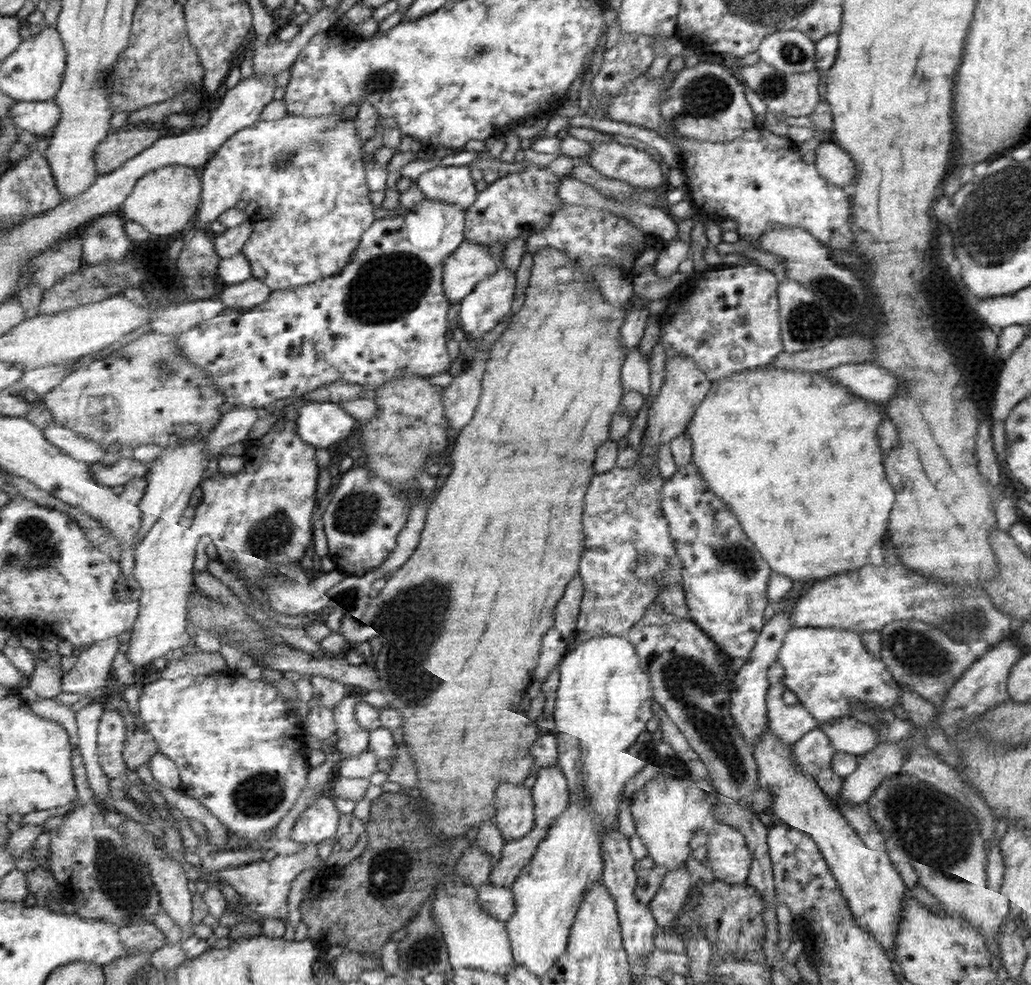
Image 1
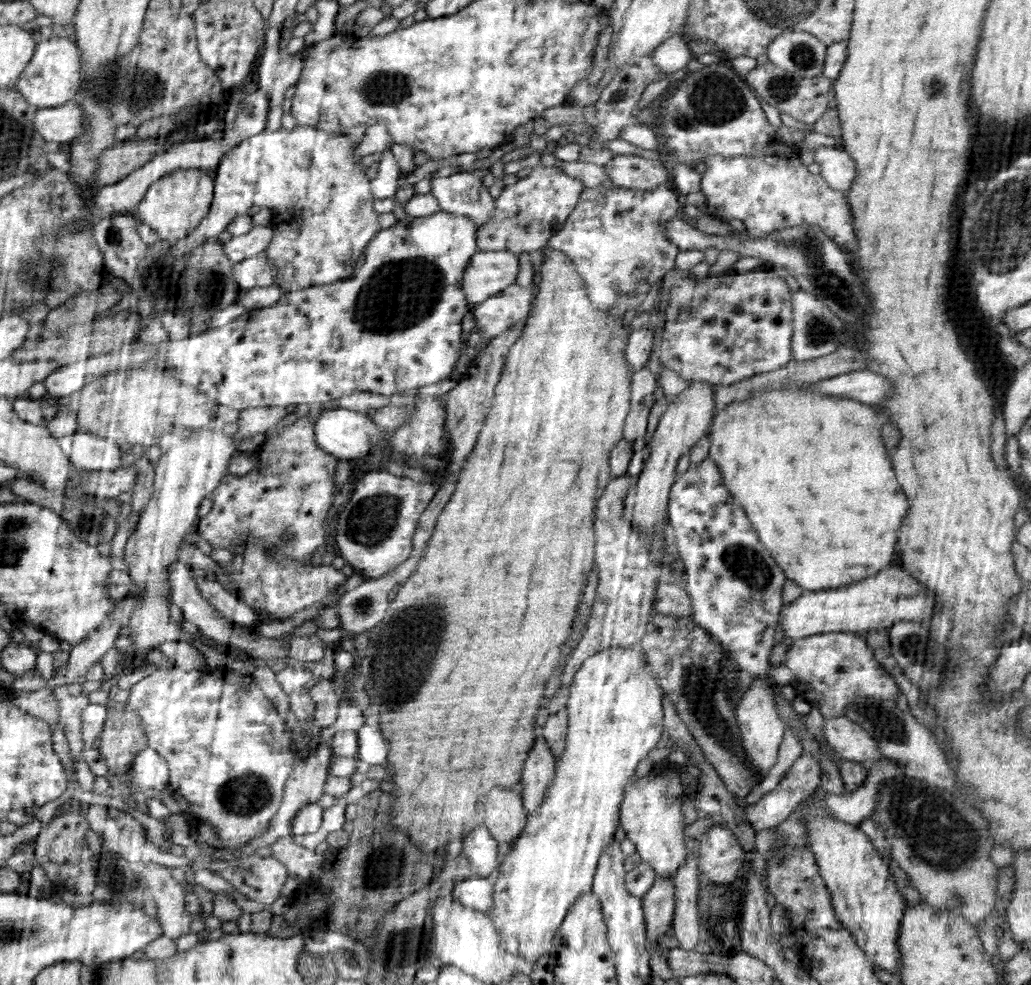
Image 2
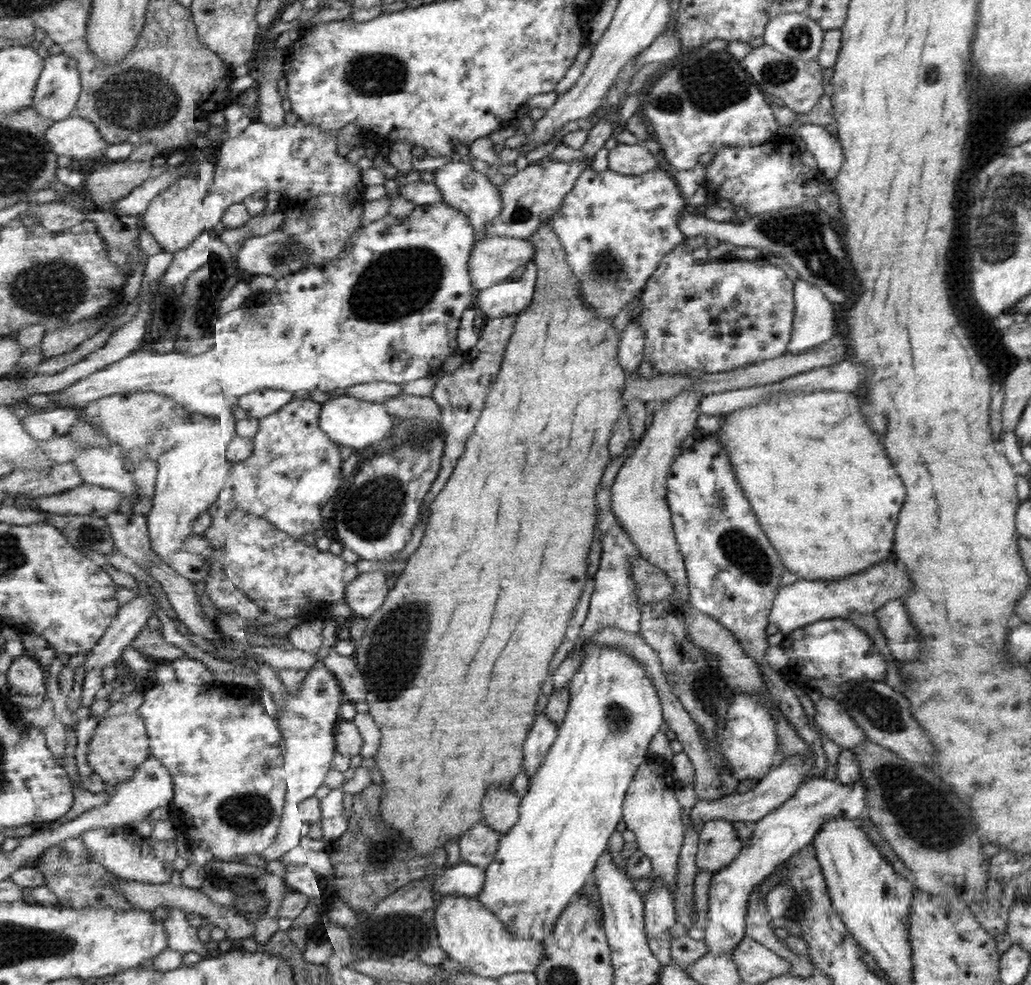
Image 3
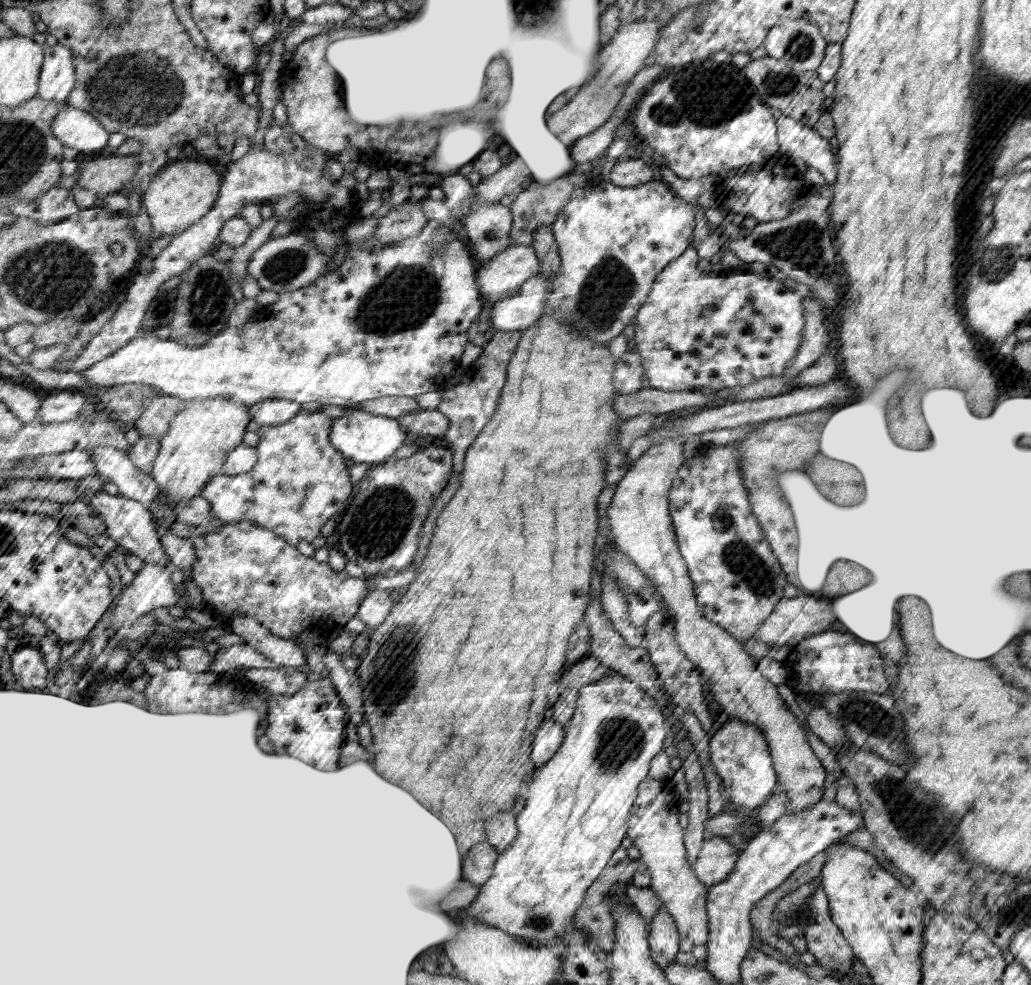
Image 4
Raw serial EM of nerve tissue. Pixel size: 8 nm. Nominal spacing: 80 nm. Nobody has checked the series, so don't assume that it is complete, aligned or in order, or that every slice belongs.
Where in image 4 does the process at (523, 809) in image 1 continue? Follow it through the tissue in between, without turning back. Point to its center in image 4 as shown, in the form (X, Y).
(502, 829)

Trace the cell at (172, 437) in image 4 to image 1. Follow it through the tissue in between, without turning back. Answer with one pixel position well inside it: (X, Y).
(166, 560)

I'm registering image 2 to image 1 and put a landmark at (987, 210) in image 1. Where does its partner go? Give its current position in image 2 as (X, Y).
(999, 215)

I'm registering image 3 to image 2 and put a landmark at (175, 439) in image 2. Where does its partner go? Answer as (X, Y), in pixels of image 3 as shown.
(177, 452)

